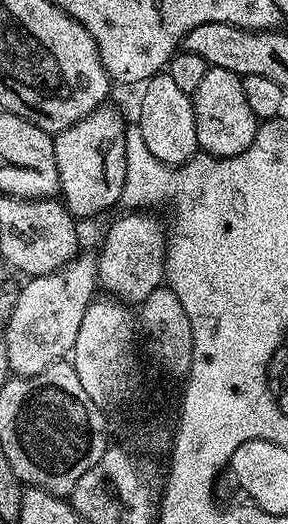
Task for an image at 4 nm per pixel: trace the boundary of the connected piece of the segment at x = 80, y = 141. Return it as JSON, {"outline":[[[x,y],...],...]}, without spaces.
{"outline":[[[103,103],[96,111],[92,111],[84,119],[80,119],[72,127],[60,131],[54,137],[54,158],[56,159],[56,171],[58,172],[58,187],[60,200],[66,206],[66,210],[75,219],[82,217],[94,217],[105,209],[116,206],[122,200],[124,191],[124,175],[126,174],[126,131],[128,122],[122,118],[122,113],[111,103]]]}

